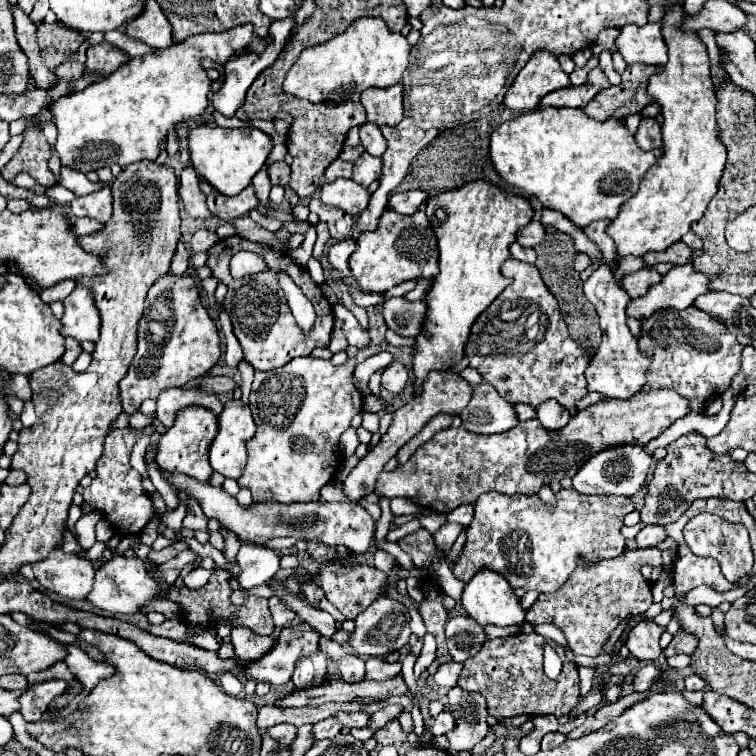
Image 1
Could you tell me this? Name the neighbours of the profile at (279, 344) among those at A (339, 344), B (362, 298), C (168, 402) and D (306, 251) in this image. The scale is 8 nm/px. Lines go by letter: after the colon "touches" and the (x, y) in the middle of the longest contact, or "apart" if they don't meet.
A: touches (330, 336)
B: apart
C: apart
D: touches (294, 262)

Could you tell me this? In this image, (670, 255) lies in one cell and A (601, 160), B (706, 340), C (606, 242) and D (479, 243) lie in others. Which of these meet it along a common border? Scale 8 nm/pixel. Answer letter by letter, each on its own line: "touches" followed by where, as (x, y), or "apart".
A: apart
B: apart
C: apart
D: apart

